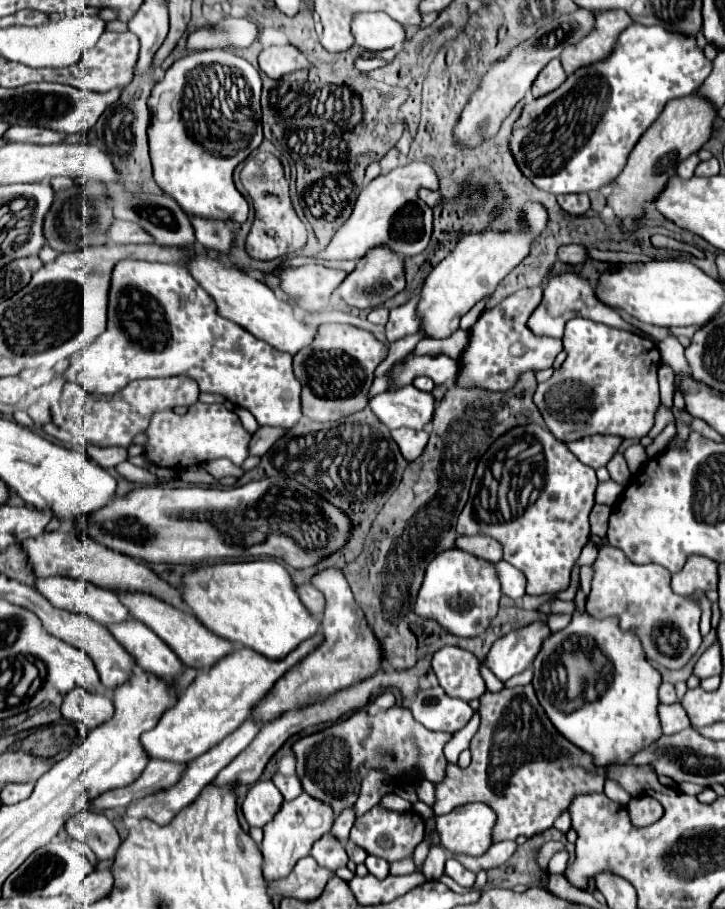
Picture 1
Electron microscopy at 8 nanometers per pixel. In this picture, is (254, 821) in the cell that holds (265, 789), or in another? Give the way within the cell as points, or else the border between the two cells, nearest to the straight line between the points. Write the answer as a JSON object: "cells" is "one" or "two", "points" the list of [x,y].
{"cells":"one","points":[[250,813]]}

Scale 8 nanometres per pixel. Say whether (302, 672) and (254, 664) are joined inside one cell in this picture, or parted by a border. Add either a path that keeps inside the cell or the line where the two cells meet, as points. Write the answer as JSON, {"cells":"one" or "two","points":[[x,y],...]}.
{"cells":"two","points":[[256,705],[261,699],[265,698],[265,695],[289,669],[300,663],[311,651],[318,647],[318,644],[322,643],[322,638]]}

